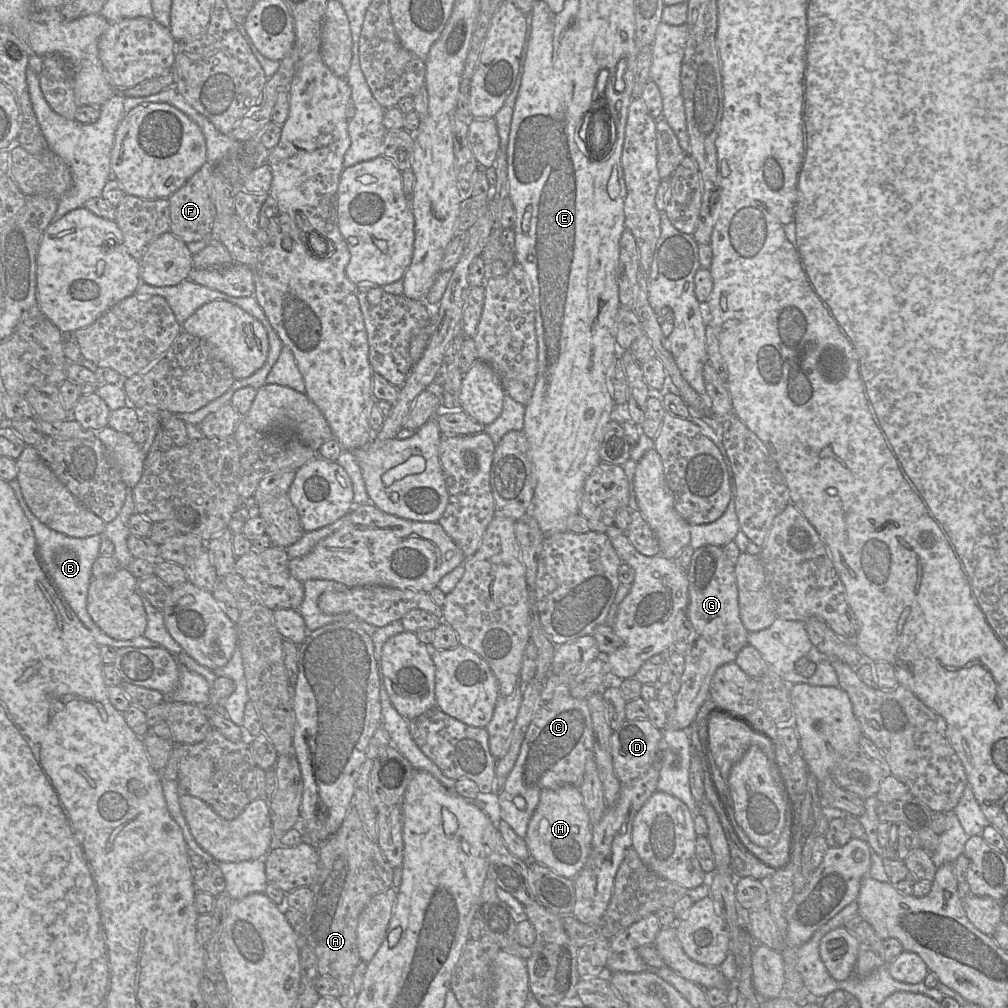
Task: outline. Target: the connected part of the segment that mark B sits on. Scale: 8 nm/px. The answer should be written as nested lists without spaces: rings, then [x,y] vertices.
[[[16,479],[8,482],[13,494],[24,513],[32,533],[34,535],[36,551],[44,566],[47,576],[58,590],[59,594],[64,598],[66,603],[76,614],[82,624],[91,632],[95,641],[99,646],[112,646],[116,649],[122,647],[137,647],[137,648],[157,648],[160,647],[158,643],[146,638],[144,635],[131,640],[115,640],[105,634],[92,620],[87,611],[87,596],[89,585],[92,580],[92,565],[100,556],[100,545],[102,541],[102,534],[89,536],[85,538],[70,537],[59,532],[56,532],[46,525],[41,523],[38,518],[31,512],[26,501],[24,500],[19,482]]]

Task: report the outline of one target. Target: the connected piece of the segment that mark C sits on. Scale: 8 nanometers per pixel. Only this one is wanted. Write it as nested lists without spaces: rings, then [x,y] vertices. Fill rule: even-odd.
[[[555,674],[546,677],[538,707],[525,734],[517,761],[498,794],[501,820],[508,823],[523,839],[538,806],[541,792],[544,789],[556,789],[565,785],[580,788],[586,762],[589,758],[594,758],[590,709],[586,699],[577,699],[571,695],[570,681]],[[517,796],[525,799],[524,810],[515,805],[514,799]]]

